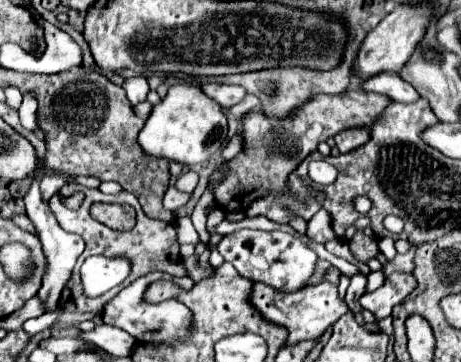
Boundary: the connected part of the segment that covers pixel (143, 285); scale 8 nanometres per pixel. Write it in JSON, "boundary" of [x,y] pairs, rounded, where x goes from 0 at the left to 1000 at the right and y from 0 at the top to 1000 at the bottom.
{"boundary":[[[330,751],[330,757],[317,757],[299,773],[291,773],[282,790],[273,790],[247,829],[239,829],[239,840],[230,845],[230,862],[226,862],[226,890],[239,895],[239,901],[252,901],[252,906],[265,906],[273,912],[278,923],[286,923],[299,945],[312,945],[312,950],[338,950],[338,945],[369,945],[369,939],[390,939],[390,934],[403,934],[408,928],[408,895],[412,895],[412,873],[416,862],[386,829],[386,823],[369,823],[369,829],[356,829],[356,834],[343,834],[343,840],[325,840],[312,829],[312,812],[321,801],[321,790],[338,773],[369,773],[377,785],[386,785],[390,796],[399,801],[412,801],[421,790],[421,779],[408,768],[408,762],[373,762],[373,757],[360,757],[360,751]]]}

